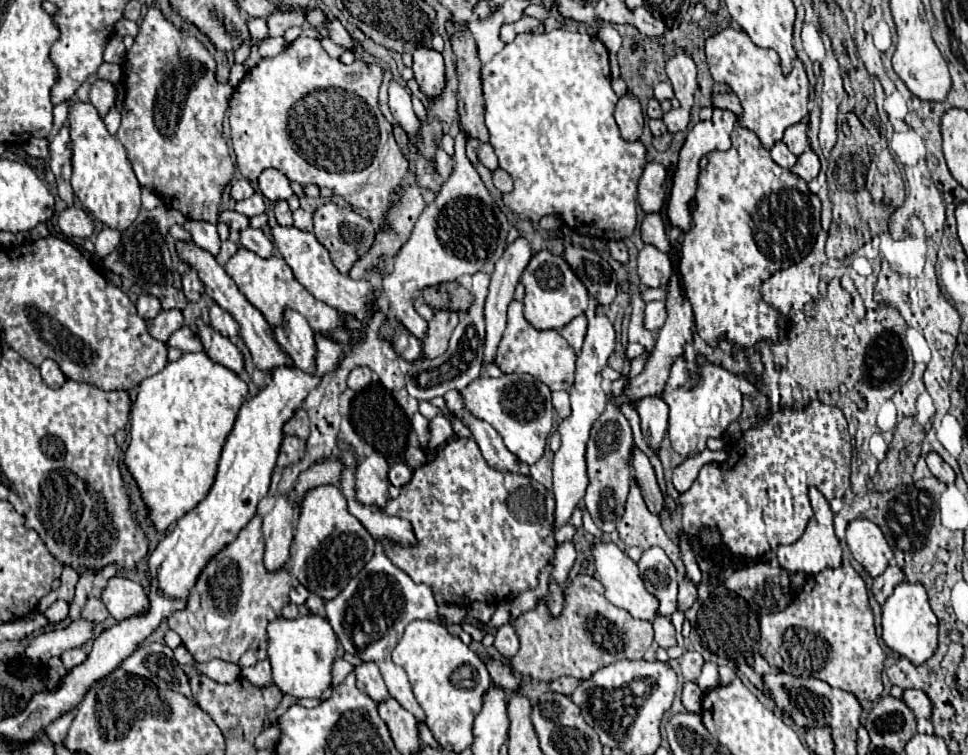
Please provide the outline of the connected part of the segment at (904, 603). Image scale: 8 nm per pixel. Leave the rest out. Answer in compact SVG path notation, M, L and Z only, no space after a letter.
M903 581L883 603L883 641L889 649L911 659L913 665L925 663L937 649L937 617L933 615L921 583Z

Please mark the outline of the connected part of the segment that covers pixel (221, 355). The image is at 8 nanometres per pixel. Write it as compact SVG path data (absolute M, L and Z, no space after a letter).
M201 319L197 321L197 325L199 325L199 337L201 337L205 353L213 361L225 365L227 369L231 369L235 373L241 373L245 369L245 359L243 359L241 351L227 337L223 337L221 333L217 333L209 325L205 325Z

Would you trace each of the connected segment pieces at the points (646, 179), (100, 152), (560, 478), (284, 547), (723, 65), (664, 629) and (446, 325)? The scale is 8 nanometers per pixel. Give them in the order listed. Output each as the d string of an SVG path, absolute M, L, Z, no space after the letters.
M647 163L639 179L639 205L645 213L659 213L667 201L667 171L659 163Z
M69 99L69 133L73 141L73 177L71 185L85 209L107 227L125 231L137 217L141 207L141 187L133 173L131 161L121 141L111 135L103 117L89 101Z
M591 301L591 307L587 309L587 333L585 333L585 343L581 353L577 355L577 373L575 373L575 383L569 393L571 397L571 415L565 417L559 423L559 435L561 435L561 447L555 453L553 459L553 495L555 495L555 525L553 529L561 529L563 525L569 523L571 513L575 511L577 503L583 499L585 489L589 485L587 477L587 465L585 465L585 445L589 441L589 431L597 417L605 411L605 391L601 389L601 369L607 365L609 355L615 351L615 329L613 323L607 319L607 315L601 315L595 311L597 303Z
M277 495L275 507L263 517L265 535L265 567L269 571L285 567L289 559L289 547L293 541L293 519L295 509L287 495Z
M725 29L707 39L705 53L713 79L719 83L729 83L741 101L743 113L739 115L739 125L753 131L765 149L771 149L777 141L781 141L785 129L799 123L807 115L809 81L799 59L793 61L793 71L789 77L785 77L779 67L779 57L773 53L773 49L761 49L753 45L745 31L735 29Z
M661 617L661 621L655 621L653 627L655 627L655 641L659 643L659 647L667 649L667 647L675 647L677 645L675 629L673 629L669 617Z
M451 309L435 311L433 319L429 321L429 333L427 333L425 345L423 345L423 353L427 359L433 359L433 357L439 357L441 353L445 353L449 333L455 329L457 321L459 321L457 311L451 311Z

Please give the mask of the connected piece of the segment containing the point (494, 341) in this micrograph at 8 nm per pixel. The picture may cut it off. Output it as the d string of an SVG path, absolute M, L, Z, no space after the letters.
M517 237L507 249L505 253L501 255L501 259L495 263L495 271L491 275L491 285L489 285L489 295L487 295L487 301L485 301L485 321L487 321L487 337L485 337L485 353L483 353L483 365L487 363L495 363L495 357L497 357L497 347L501 343L501 337L503 337L503 331L505 331L505 325L507 325L507 307L509 303L513 301L513 293L515 293L515 287L521 279L521 273L523 269L527 267L531 259L531 243L525 239L525 237Z

